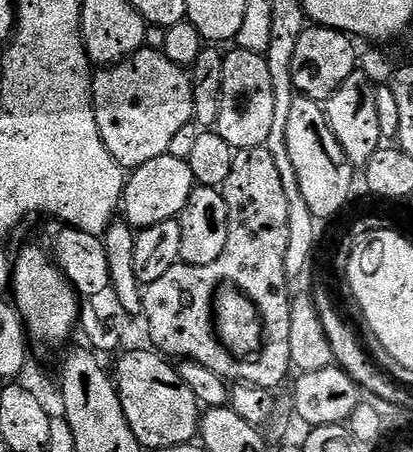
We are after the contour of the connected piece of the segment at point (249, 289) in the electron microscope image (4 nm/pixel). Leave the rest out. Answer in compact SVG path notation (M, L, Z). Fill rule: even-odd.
M266 146L236 151L233 169L229 169L229 177L221 190L229 209L229 237L221 257L217 257L213 265L189 265L180 261L158 281L146 284L143 287L142 316L149 323L152 345L160 355L203 365L217 373L217 377L235 385L275 391L292 370L289 321L293 291L287 288L289 278L285 269L289 246L289 206L286 205L277 165ZM224 285L242 291L259 310L265 344L256 357L235 358L220 343L213 304L217 292Z

